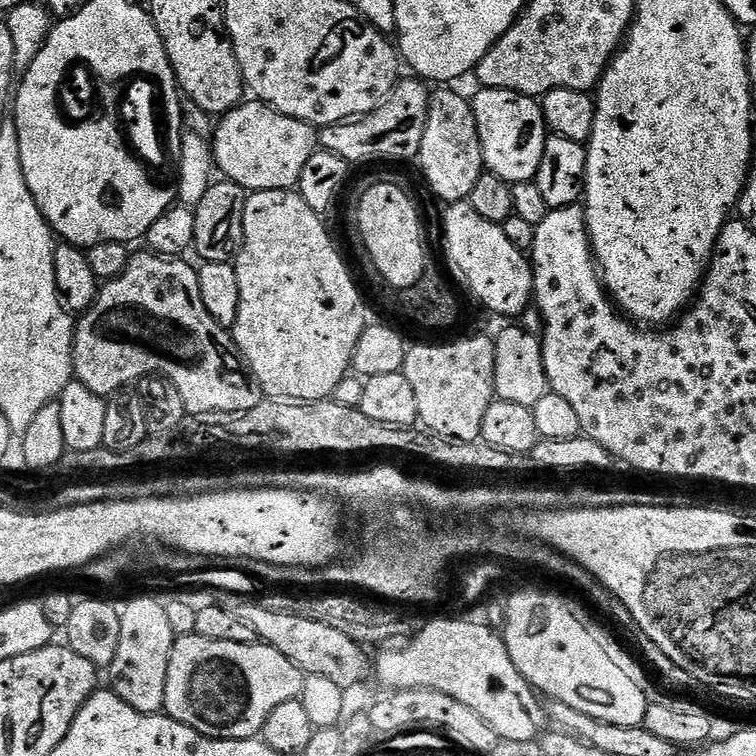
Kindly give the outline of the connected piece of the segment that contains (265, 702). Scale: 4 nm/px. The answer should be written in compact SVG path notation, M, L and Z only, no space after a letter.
M195 634L177 636L170 658L170 671L166 674L164 712L203 736L219 740L251 740L263 733L266 720L274 710L278 710L278 706L300 698L305 679L306 673L294 666L286 654L278 654L278 650L266 643L218 642Z

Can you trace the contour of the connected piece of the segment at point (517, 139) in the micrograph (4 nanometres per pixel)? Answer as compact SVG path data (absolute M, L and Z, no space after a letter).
M507 88L479 89L480 93L471 97L474 118L478 126L478 138L484 155L484 166L507 184L521 184L527 180L535 181L538 166L542 166L542 154L549 138L548 126L544 122L544 112L540 100L523 96Z

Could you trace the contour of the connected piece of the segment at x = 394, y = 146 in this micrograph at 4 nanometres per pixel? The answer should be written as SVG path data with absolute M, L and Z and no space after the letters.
M401 79L388 101L369 116L361 116L342 124L325 124L319 129L318 144L325 152L333 152L349 165L368 164L371 160L412 160L420 154L422 134L426 130L430 88L419 79Z

